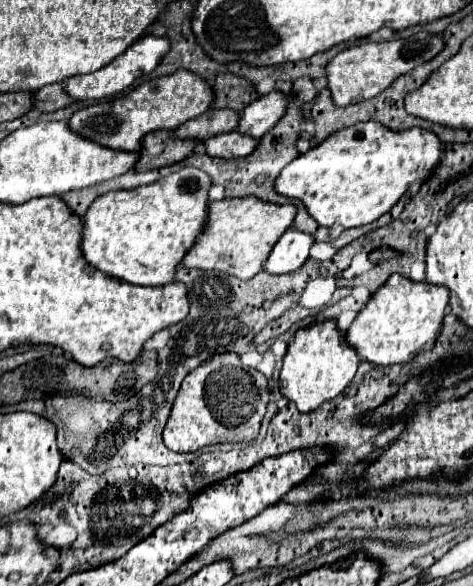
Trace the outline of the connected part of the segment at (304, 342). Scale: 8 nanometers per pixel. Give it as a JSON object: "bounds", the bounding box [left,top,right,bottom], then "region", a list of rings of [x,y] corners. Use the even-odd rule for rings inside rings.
{"bounds":[280,321,360,411],"region":[[[336,321],[314,323],[312,327],[298,329],[288,345],[288,353],[280,371],[280,393],[290,399],[298,411],[314,411],[322,403],[338,397],[350,385],[358,365],[360,359],[348,345],[346,335],[338,329]]]}

